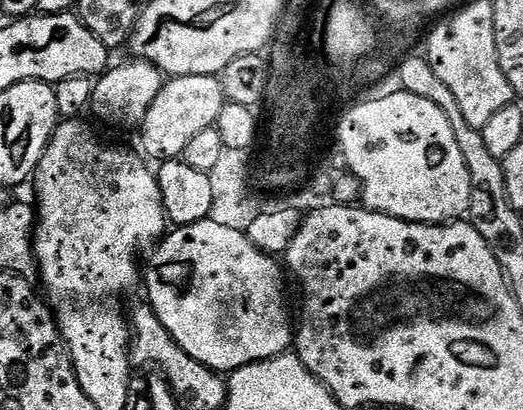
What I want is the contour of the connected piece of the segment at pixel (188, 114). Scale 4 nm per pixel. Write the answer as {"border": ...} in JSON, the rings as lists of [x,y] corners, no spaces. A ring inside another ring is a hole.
{"border":[[[174,76],[163,81],[159,95],[148,108],[140,125],[142,131],[141,153],[147,159],[178,160],[184,148],[204,128],[217,126],[220,112],[227,103],[222,91],[221,77],[208,76]]]}

